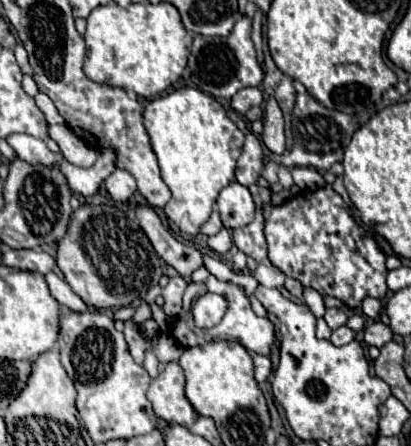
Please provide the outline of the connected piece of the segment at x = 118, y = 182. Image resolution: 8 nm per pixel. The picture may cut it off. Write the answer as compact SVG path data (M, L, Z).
M116 170L104 182L106 191L116 202L129 203L137 190L137 184L133 176L126 170Z

